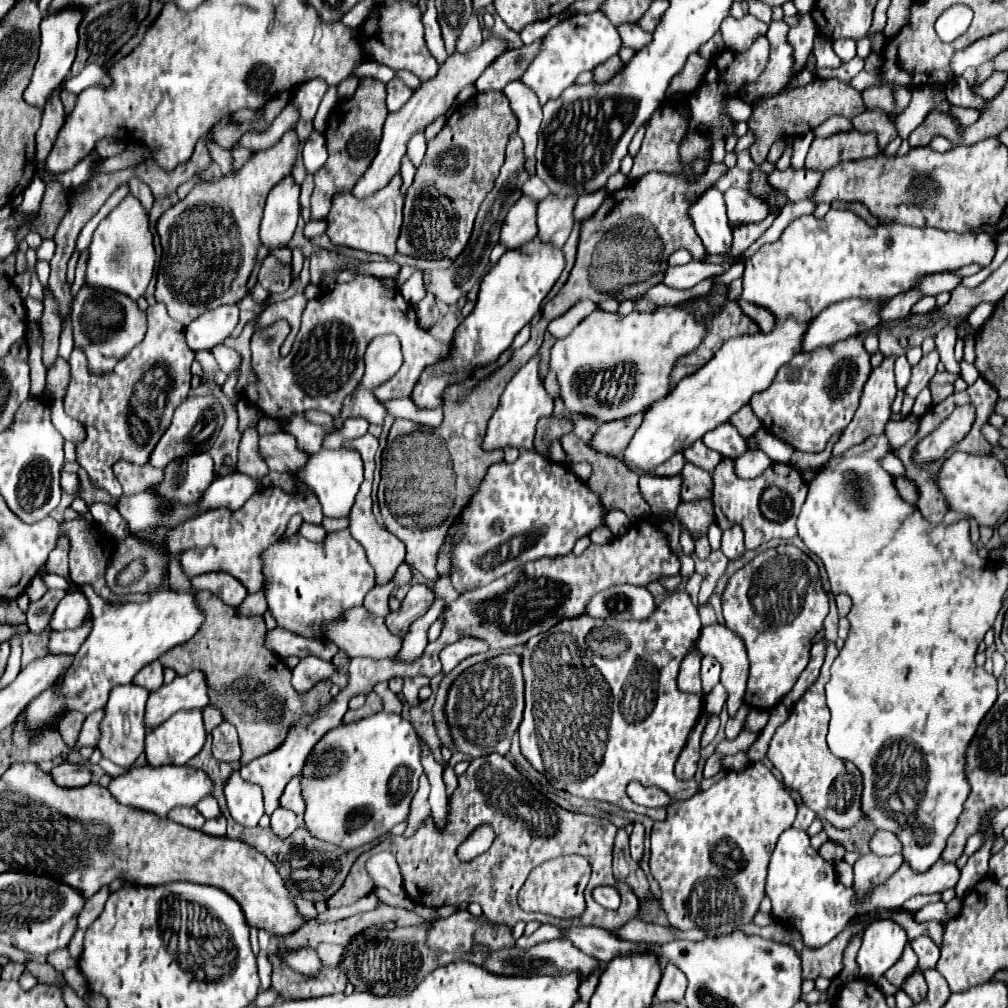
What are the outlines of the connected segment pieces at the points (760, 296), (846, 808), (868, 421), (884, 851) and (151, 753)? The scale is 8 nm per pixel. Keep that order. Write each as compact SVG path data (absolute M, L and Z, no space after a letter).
M831 209L823 219L813 215L791 221L775 243L761 245L757 253L747 259L743 275L743 299L767 307L779 321L793 315L805 323L819 315L825 307L843 299L891 299L899 293L915 289L919 277L930 273L955 273L957 269L977 263L981 269L989 267L997 253L997 237L989 233L947 233L932 227L918 228L893 223L869 227L851 211Z
M835 643L827 645L827 657L821 667L819 679L801 695L793 705L791 717L775 731L767 757L783 775L783 783L789 789L801 793L803 803L813 809L821 819L829 821L837 829L849 829L863 819L861 811L861 771L853 763L837 759L827 747L827 725L829 725L829 707L825 703L825 683L829 679L829 667L839 655Z
M891 355L891 357L885 357L883 363L871 371L871 375L869 375L869 379L867 379L867 383L865 383L865 387L863 387L863 393L861 393L859 409L857 409L853 421L847 425L843 437L841 437L841 439L835 443L835 447L833 447L833 455L835 455L835 457L843 455L843 451L847 451L849 447L861 443L867 435L879 435L879 433L883 433L883 427L885 427L885 423L887 423L889 417L891 417L891 403L893 403L895 393L897 393L895 375L893 375L893 363L895 363L895 357L893 357L893 355Z
M875 831L873 837L869 839L869 849L871 849L871 853L885 857L885 855L901 853L901 843L899 843L897 835L891 831Z
M201 711L175 713L145 737L145 755L151 767L187 765L205 745Z

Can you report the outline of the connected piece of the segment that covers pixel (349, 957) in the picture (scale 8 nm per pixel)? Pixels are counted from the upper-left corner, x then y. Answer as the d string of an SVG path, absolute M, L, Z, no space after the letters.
M457 911L447 919L395 929L391 933L383 933L379 927L369 927L347 945L343 969L357 991L399 995L417 987L431 971L435 971L435 967L445 967L459 959L471 959L475 965L481 965L487 951L513 945L515 939L511 935L511 927L501 929L501 925L491 925L483 915L473 917L469 911Z

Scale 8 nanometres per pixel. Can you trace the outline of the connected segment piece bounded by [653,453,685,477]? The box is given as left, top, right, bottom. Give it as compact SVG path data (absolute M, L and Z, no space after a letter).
M679 453L679 455L673 455L671 459L667 459L667 463L663 463L663 467L657 467L653 471L653 475L659 475L659 477L671 477L671 475L677 475L685 465L685 457Z

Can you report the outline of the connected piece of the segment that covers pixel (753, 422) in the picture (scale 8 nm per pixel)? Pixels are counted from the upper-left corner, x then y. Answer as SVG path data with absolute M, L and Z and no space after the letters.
M749 405L741 407L741 409L731 417L730 422L745 438L751 437L751 435L761 427L759 419L755 419L755 415L753 415L753 411L751 411Z

